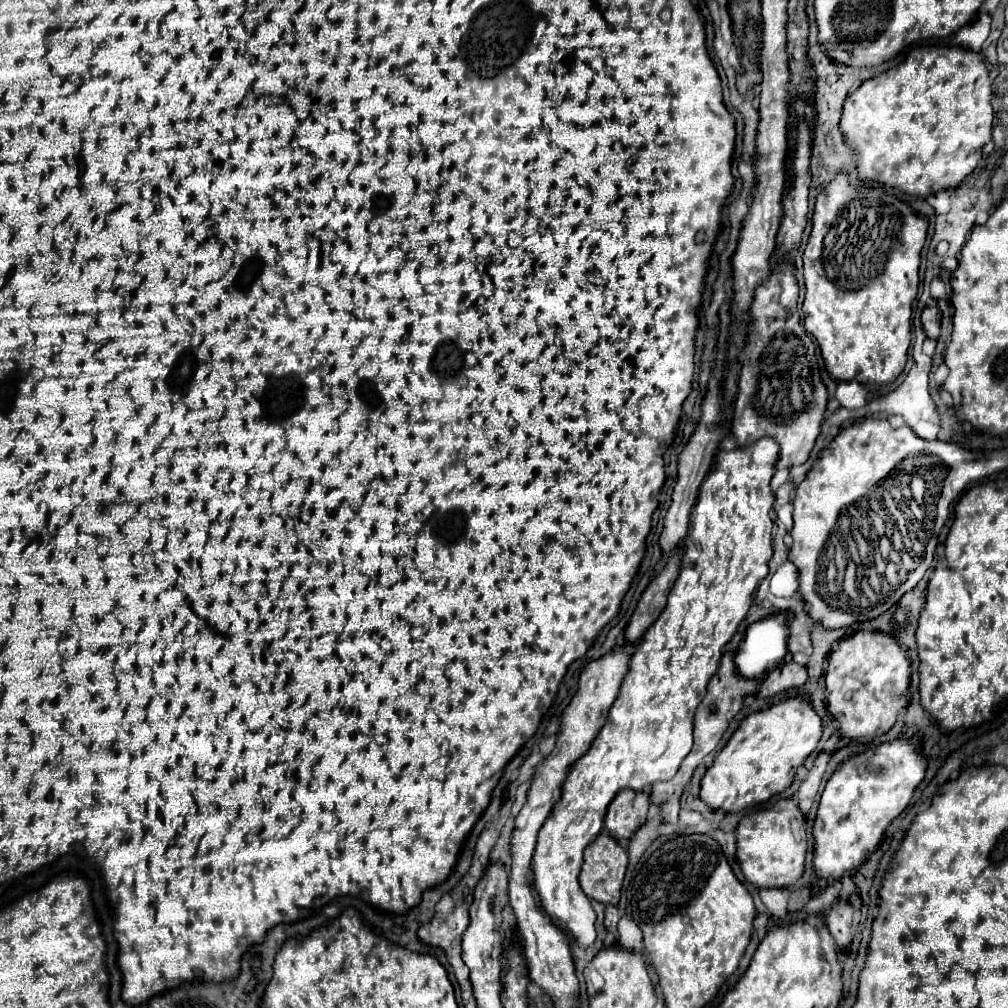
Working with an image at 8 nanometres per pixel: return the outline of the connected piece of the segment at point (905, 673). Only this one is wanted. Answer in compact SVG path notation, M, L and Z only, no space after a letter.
M875 629L857 631L855 635L835 643L833 653L829 655L829 667L825 673L825 691L827 691L827 709L839 721L841 733L859 743L867 743L887 733L895 725L899 711L907 705L909 675L911 675L911 661L905 649L899 645L899 641L889 633L875 631Z

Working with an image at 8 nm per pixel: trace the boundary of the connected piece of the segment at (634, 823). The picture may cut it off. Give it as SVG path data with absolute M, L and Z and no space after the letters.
M621 791L609 805L605 815L607 833L617 839L631 839L637 829L647 821L649 795L643 791Z

